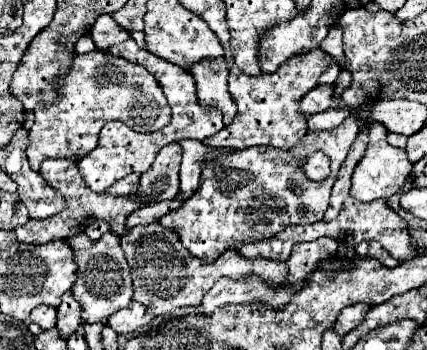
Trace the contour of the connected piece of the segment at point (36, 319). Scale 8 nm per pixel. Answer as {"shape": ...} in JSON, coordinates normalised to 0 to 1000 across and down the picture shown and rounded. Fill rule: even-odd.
{"shape":[[[84,874],[75,891],[70,891],[70,920],[89,926],[98,943],[112,943],[112,937],[126,937],[131,931],[131,886],[126,880],[112,880],[112,874]]]}

